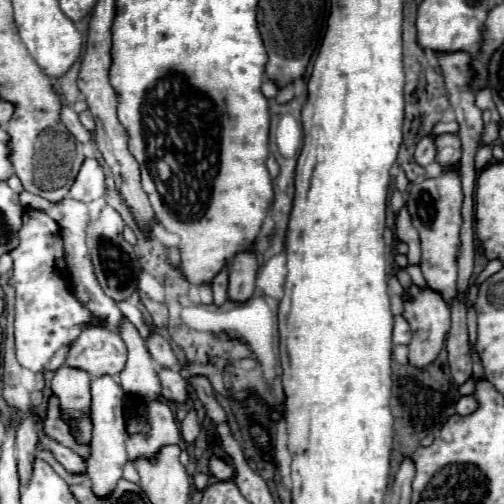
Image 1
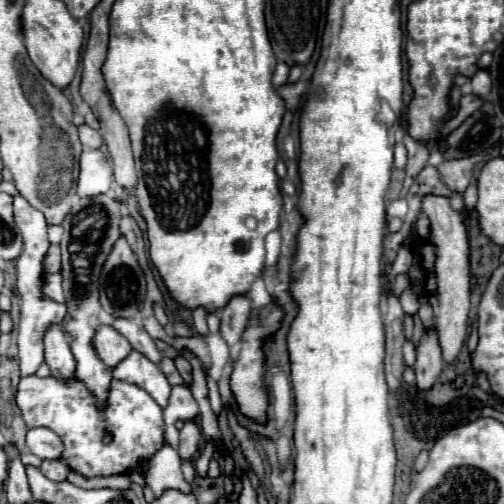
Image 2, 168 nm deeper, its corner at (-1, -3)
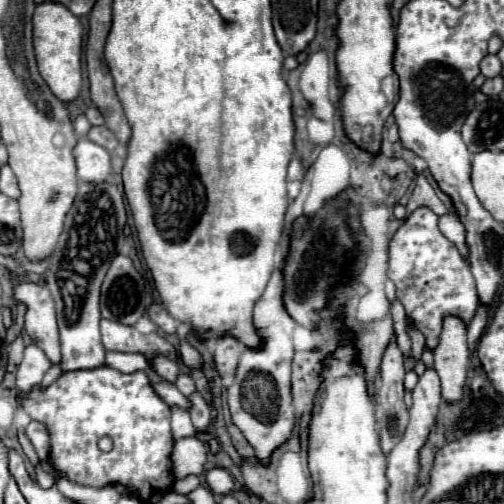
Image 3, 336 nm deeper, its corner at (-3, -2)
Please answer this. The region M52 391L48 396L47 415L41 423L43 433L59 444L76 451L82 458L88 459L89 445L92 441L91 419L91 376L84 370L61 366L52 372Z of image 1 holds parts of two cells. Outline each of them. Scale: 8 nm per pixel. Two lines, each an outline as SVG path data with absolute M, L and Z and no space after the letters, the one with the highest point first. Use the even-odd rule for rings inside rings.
M61 366L52 372L52 391L60 406L60 418L69 427L79 446L92 441L91 376L84 370Z
M52 394L48 396L47 409L47 415L41 423L43 433L52 438L52 440L56 440L59 444L76 451L82 458L88 459L90 454L89 446L77 445L69 427L60 418L60 406L56 396Z

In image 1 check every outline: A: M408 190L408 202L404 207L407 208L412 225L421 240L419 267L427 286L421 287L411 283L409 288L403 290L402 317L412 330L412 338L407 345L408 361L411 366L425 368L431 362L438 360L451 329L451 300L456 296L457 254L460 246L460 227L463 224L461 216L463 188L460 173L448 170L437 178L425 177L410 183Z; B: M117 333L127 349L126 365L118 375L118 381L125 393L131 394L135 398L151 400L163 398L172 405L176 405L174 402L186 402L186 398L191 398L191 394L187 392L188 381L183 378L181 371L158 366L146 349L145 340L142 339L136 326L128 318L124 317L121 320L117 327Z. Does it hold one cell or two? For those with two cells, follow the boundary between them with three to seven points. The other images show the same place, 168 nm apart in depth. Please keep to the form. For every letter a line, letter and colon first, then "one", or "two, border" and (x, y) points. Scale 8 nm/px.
A: two, border (427, 285), (438, 291), (450, 305)
B: two, border (161, 368), (157, 372), (161, 397)

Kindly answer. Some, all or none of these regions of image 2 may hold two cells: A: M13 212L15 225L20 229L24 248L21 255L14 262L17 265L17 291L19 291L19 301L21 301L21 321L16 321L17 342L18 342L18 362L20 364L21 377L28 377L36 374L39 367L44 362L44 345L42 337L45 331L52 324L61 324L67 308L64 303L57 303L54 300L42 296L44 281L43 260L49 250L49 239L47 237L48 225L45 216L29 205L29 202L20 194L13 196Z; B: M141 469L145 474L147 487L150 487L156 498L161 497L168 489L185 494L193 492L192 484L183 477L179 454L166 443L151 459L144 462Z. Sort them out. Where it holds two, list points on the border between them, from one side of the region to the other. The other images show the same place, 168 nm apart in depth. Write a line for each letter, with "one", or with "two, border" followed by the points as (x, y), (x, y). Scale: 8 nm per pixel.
A: one
B: one

